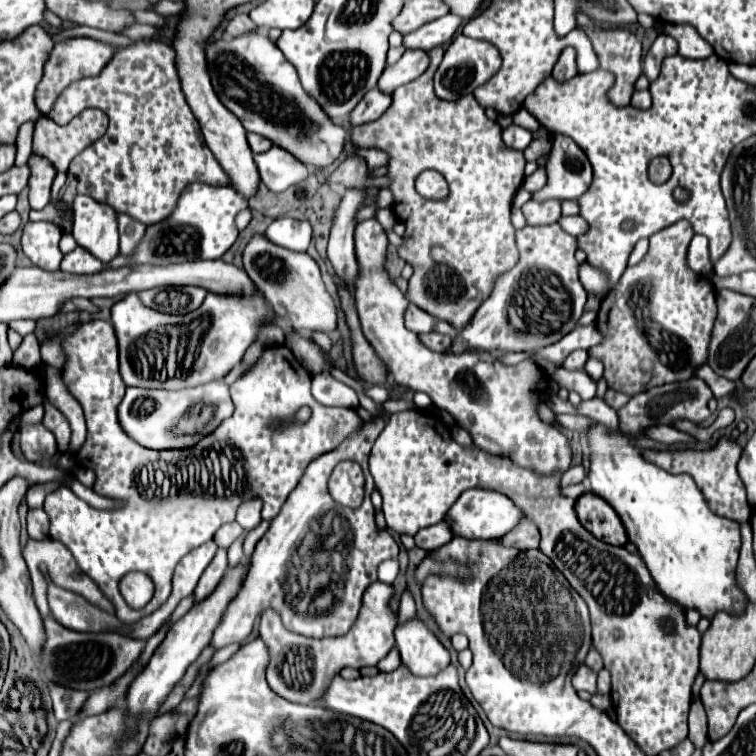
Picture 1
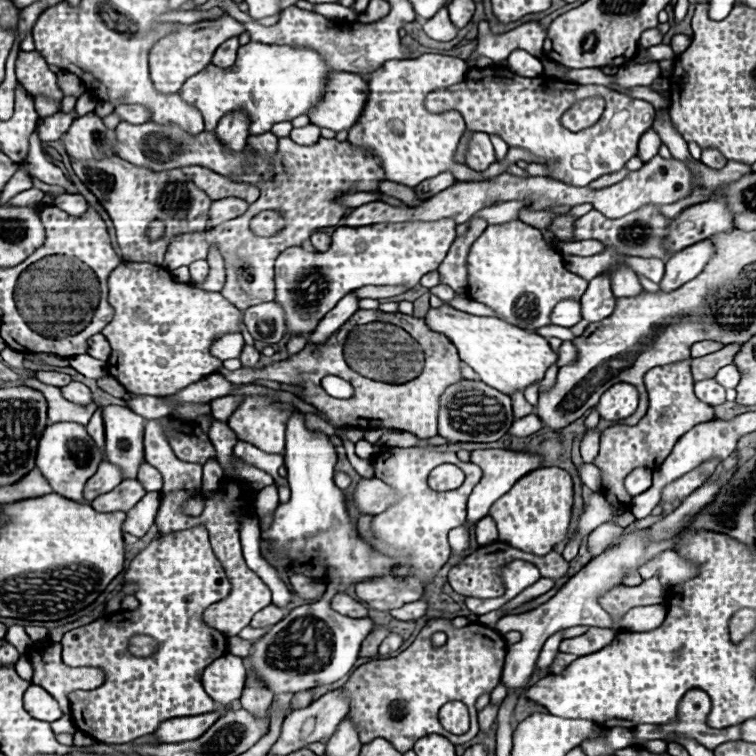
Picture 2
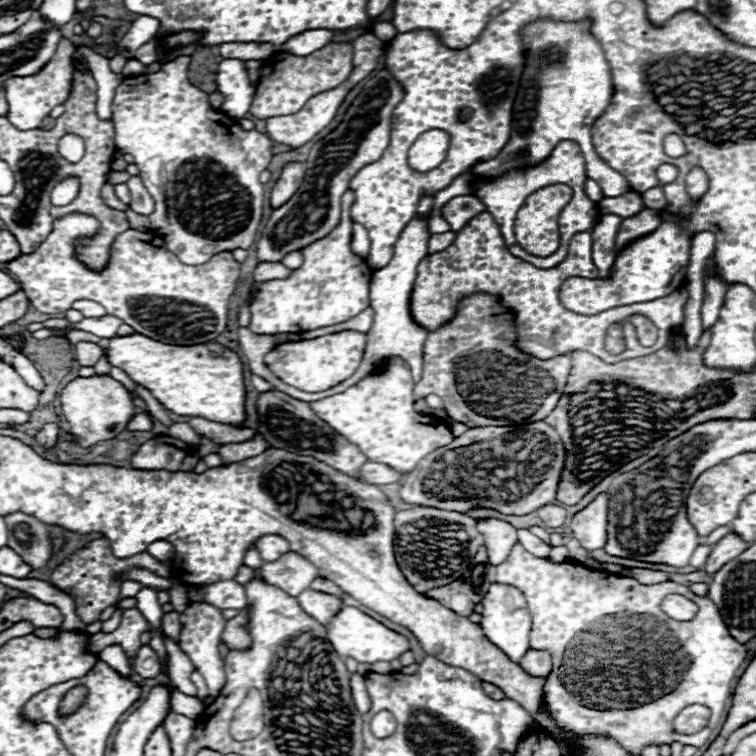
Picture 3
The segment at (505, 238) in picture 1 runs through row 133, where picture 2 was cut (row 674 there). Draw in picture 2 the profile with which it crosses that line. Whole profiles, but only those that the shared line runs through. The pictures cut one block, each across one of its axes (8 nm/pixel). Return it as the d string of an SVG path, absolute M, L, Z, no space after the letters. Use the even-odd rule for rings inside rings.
M434 618L422 628L418 638L402 654L386 660L368 660L358 666L350 680L344 684L350 696L350 718L358 728L362 744L372 742L374 738L386 738L398 752L412 750L414 742L428 734L442 734L452 744L464 744L478 734L476 720L476 700L484 692L492 692L502 676L506 656L506 640L500 632L482 626L468 624L464 628L452 626L448 618ZM434 632L446 632L448 642L442 648L430 644ZM460 700L470 710L472 726L466 734L454 736L446 732L438 722L438 710L450 702Z

